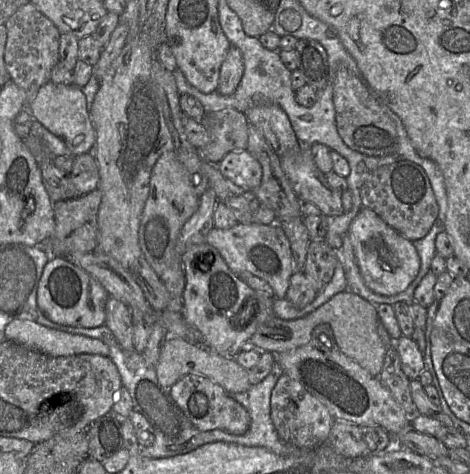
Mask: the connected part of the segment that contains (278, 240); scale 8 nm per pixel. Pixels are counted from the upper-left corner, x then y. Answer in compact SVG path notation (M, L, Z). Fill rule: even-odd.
M237 223L229 229L212 228L205 243L214 247L237 276L250 273L265 280L273 290L275 299L285 299L293 271L290 243L279 224Z

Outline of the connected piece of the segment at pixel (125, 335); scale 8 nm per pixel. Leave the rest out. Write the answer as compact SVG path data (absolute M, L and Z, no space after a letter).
M110 297L105 306L105 325L112 331L119 345L125 350L134 350L133 324L129 307L120 300Z

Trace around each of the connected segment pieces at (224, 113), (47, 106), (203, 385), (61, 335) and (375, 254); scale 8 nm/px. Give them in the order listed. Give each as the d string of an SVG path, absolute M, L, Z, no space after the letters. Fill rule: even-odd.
M230 107L207 112L202 124L211 137L209 144L196 148L204 161L217 165L227 153L246 150L249 122L245 113Z
M48 82L37 92L34 100L28 104L29 111L49 132L64 141L73 156L90 151L96 143L96 131L87 108L86 97L75 84L65 85Z
M188 374L170 387L170 395L191 423L201 431L224 430L235 435L247 432L250 415L237 401L230 398L223 387L201 374Z
M13 320L5 327L5 341L13 341L52 357L79 354L109 355L109 347L99 339L52 329L30 320Z
M362 206L349 226L348 235L360 274L372 291L394 295L404 291L416 278L420 269L420 257L413 242L387 225L373 210Z

